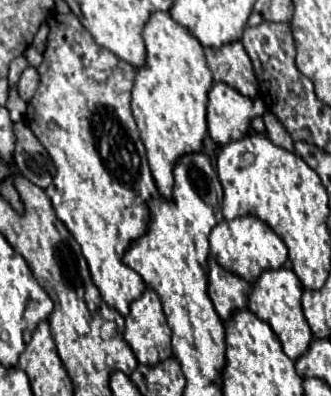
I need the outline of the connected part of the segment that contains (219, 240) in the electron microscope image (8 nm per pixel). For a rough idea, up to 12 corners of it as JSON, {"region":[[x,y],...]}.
{"region":[[253,215],[211,231],[211,257],[255,283],[287,261],[287,247]]}

